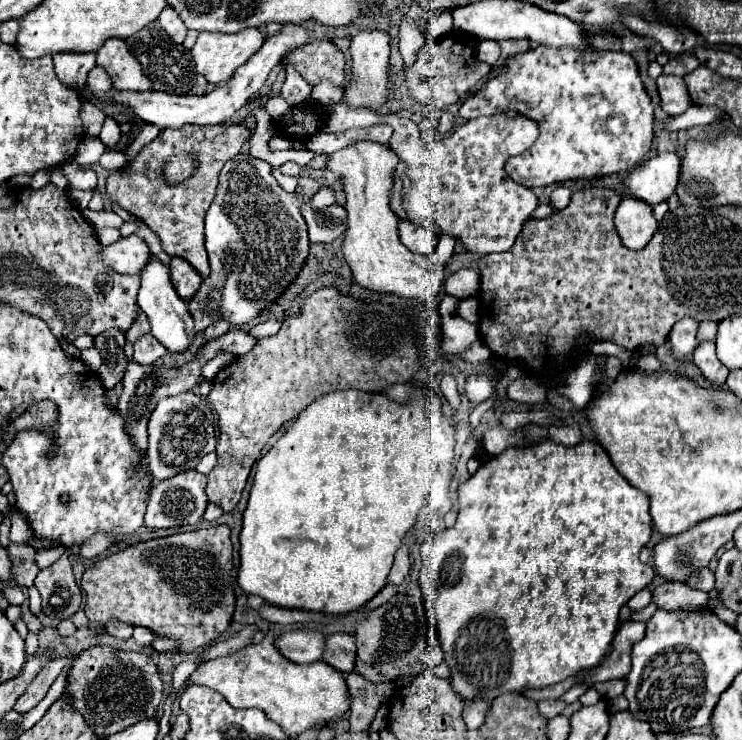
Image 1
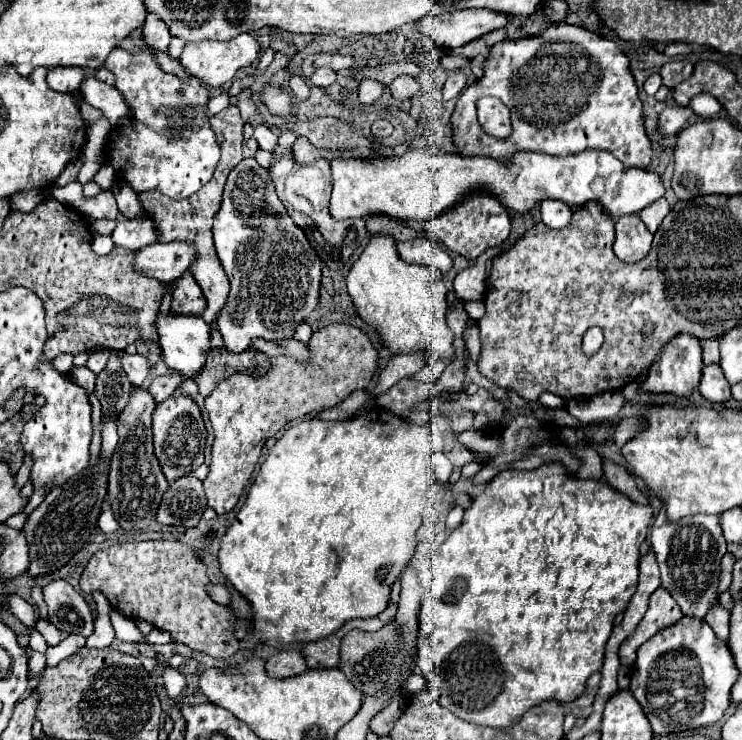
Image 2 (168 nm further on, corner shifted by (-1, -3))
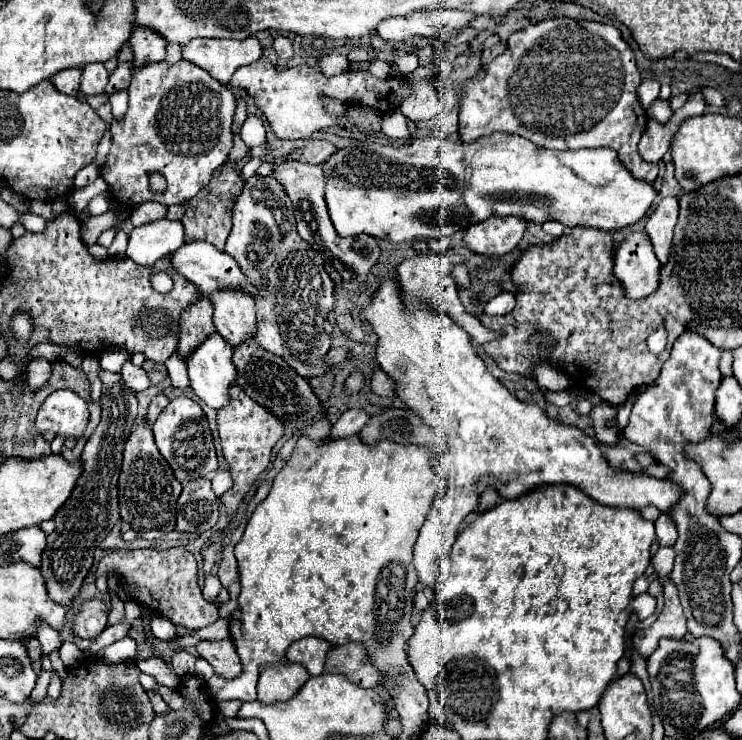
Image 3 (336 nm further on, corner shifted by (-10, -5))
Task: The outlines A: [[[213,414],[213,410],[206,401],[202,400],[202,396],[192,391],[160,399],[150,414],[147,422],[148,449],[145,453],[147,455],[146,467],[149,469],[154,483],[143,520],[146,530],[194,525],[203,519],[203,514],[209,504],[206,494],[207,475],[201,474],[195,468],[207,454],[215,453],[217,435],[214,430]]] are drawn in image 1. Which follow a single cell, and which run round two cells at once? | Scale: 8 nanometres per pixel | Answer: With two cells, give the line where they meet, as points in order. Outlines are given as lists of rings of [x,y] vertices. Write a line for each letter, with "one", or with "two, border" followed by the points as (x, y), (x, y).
A: two, border (195, 469), (182, 471), (166, 479), (154, 481)

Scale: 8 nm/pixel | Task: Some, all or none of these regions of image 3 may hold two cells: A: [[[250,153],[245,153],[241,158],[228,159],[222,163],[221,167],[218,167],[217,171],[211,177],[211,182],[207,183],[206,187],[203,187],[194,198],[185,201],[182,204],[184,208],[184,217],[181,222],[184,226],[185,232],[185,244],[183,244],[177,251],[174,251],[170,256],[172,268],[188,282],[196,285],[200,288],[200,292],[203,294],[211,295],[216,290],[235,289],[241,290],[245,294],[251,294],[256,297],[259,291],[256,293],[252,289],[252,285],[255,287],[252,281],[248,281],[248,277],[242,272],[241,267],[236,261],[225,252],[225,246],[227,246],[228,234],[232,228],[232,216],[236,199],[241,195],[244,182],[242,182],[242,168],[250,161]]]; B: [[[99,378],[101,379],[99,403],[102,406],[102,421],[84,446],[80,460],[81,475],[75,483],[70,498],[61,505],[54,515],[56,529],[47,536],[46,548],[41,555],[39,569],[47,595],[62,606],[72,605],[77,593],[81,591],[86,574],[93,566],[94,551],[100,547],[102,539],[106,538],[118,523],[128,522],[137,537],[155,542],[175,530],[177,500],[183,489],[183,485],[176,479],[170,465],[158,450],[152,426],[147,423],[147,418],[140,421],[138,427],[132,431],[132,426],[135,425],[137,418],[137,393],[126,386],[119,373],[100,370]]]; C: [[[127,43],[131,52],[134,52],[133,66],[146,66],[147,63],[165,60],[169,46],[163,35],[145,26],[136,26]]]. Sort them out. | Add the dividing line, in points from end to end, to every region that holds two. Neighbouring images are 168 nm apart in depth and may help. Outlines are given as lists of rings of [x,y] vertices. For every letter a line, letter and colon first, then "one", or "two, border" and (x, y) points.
A: two, border (185, 243), (191, 240), (203, 239), (211, 242), (224, 252)
B: two, border (131, 430), (124, 441), (117, 480), (118, 513), (123, 520)
C: one

